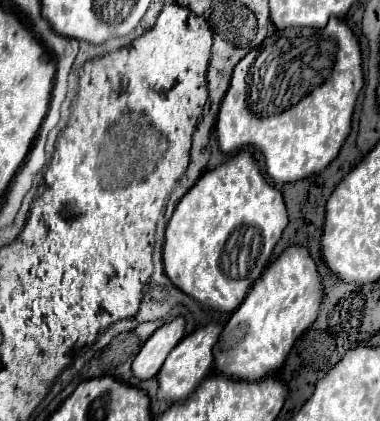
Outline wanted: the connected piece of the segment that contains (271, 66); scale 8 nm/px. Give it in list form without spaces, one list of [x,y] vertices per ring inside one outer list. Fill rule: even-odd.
[[[332,17],[328,25],[318,31],[308,27],[276,31],[234,67],[230,89],[220,105],[216,123],[220,151],[232,153],[246,145],[258,147],[264,153],[268,175],[274,183],[292,183],[320,173],[336,159],[350,135],[352,115],[362,87],[362,49],[342,19]]]

